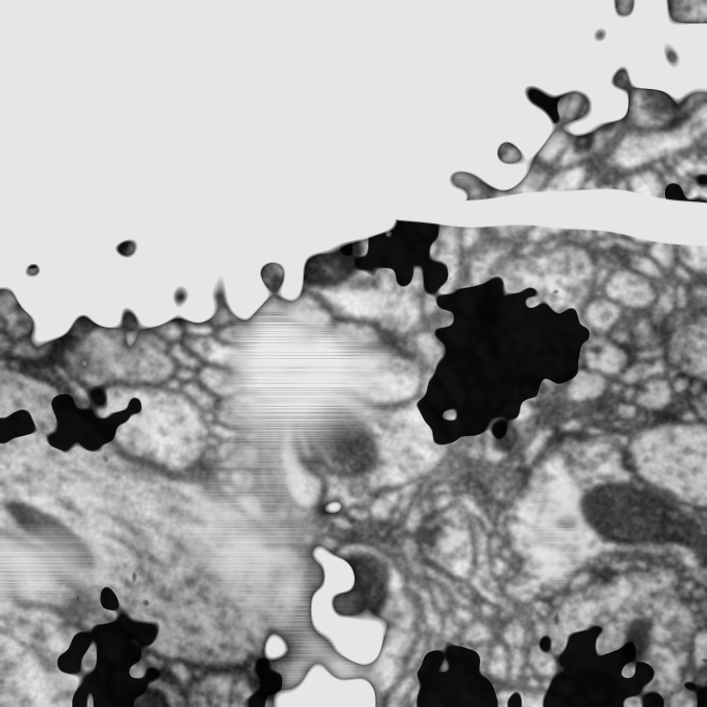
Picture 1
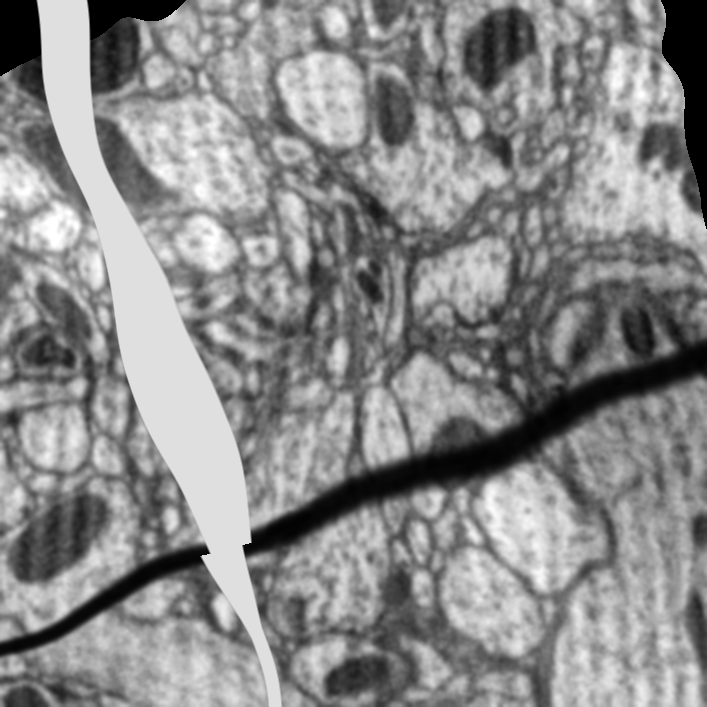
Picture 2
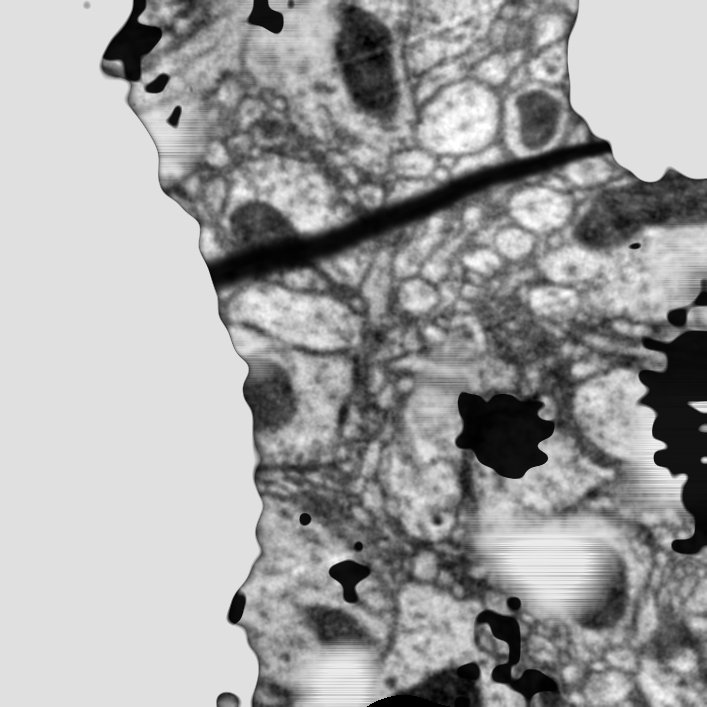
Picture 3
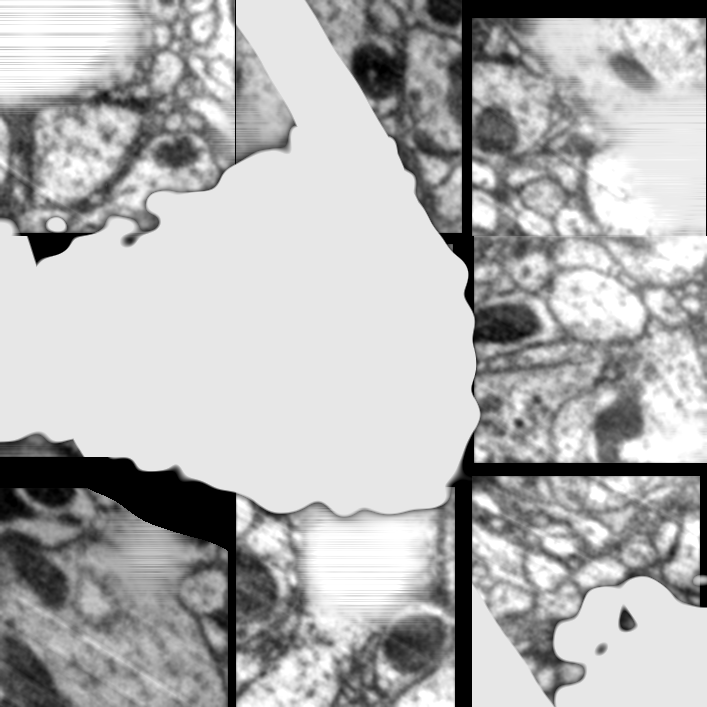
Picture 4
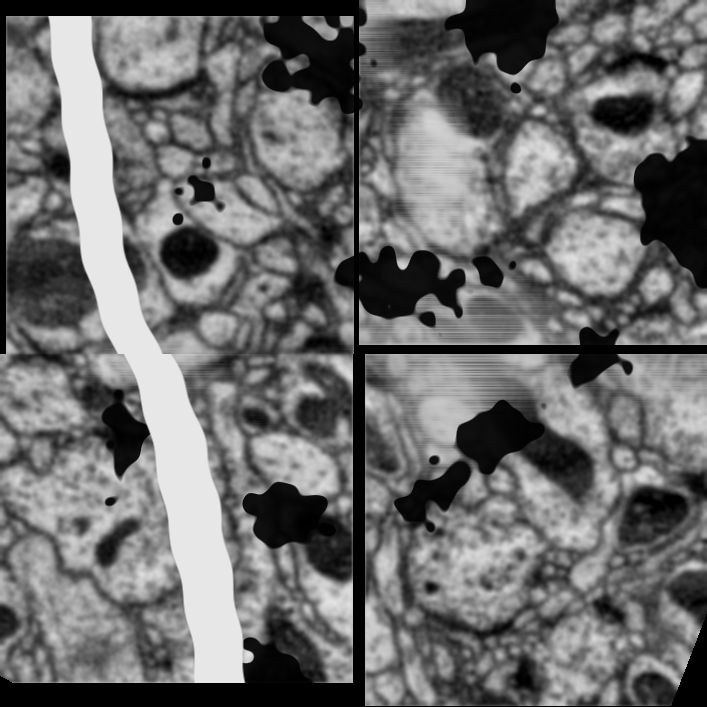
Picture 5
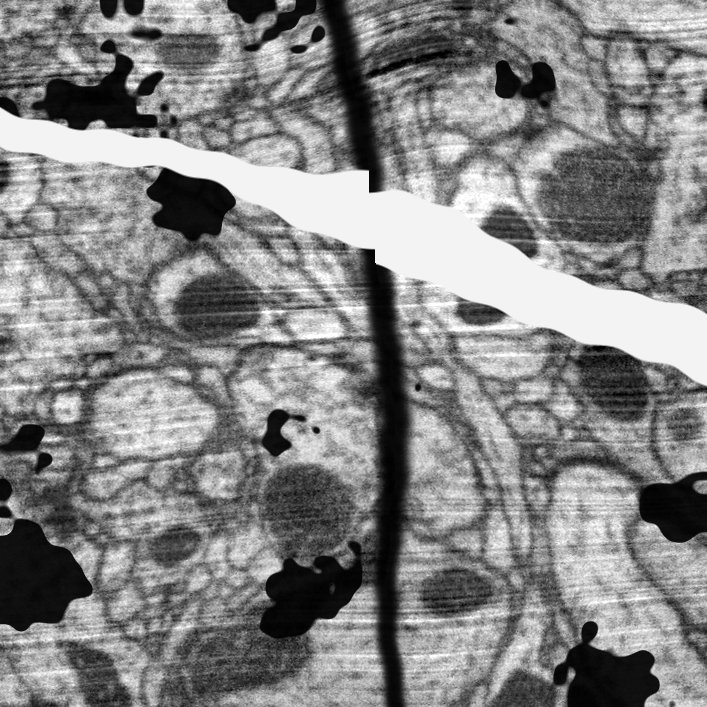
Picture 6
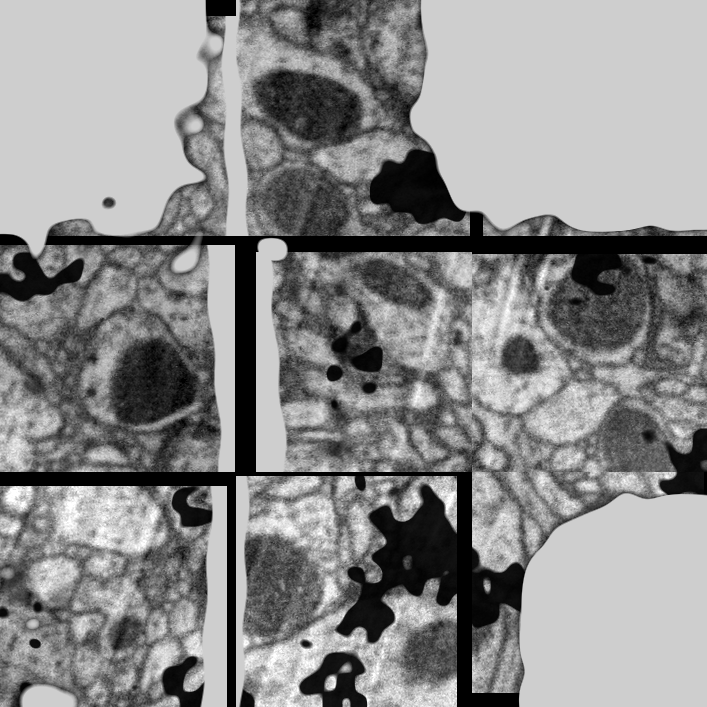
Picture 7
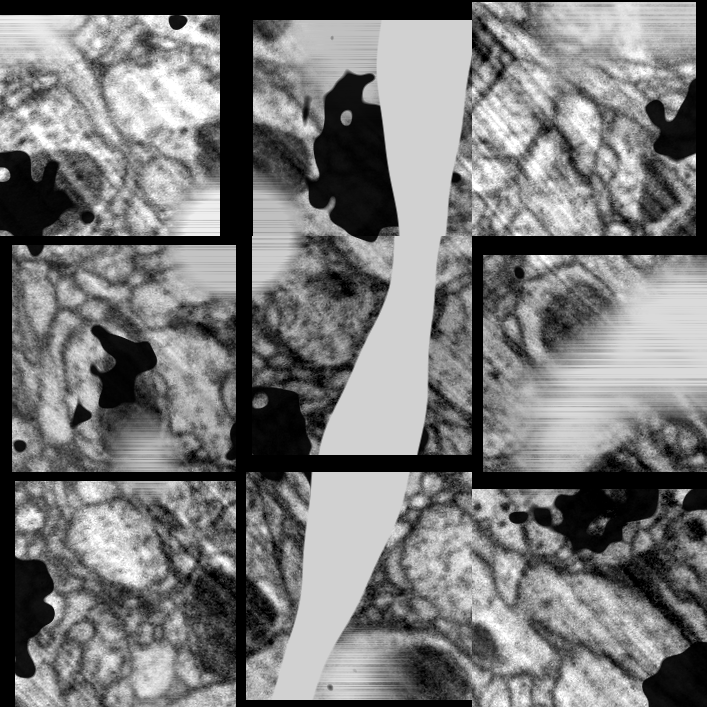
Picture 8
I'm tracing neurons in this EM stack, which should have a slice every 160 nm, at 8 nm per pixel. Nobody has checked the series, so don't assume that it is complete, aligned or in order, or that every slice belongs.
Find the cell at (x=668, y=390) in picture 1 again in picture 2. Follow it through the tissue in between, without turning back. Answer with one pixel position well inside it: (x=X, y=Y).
(x=290, y=149)

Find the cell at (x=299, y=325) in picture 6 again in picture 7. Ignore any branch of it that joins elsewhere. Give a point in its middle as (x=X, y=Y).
(x=297, y=414)

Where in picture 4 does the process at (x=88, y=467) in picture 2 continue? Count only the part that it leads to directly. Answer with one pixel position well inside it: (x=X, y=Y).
(x=571, y=348)

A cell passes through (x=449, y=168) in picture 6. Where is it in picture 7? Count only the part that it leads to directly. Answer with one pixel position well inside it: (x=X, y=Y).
(x=465, y=270)

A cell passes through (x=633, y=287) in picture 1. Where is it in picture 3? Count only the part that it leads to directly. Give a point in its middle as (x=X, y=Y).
(x=539, y=210)

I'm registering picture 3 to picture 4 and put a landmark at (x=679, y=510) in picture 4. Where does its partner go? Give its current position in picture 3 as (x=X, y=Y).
(x=342, y=435)

